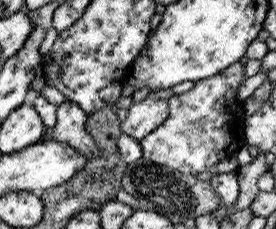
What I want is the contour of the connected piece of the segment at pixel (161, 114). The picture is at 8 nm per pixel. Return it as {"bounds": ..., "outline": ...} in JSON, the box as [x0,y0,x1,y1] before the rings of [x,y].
{"bounds":[119,96,168,140],"outline":[[[150,96],[130,106],[124,121],[119,124],[120,130],[134,140],[142,140],[152,132],[166,117],[168,108],[166,100]]]}

